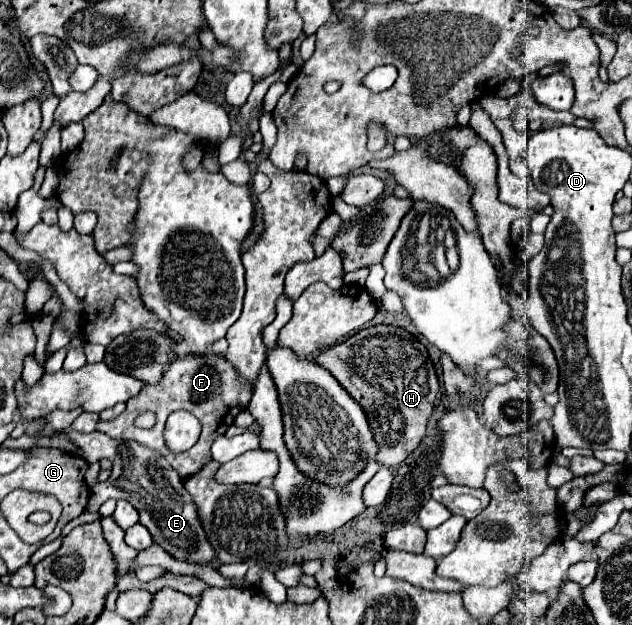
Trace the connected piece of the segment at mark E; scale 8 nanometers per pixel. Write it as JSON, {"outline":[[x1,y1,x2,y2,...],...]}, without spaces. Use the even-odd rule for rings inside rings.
{"outline":[[67,428,65,432,83,450,83,458,87,462,95,462,97,458,113,460,113,472,109,480,91,488,91,498,87,504,89,512,97,512,99,506,109,498,125,498,137,508,141,516,139,522,147,526,147,530,153,534,153,540,171,556,197,564,209,564,215,558,215,552,201,528,191,496,185,492,179,474,159,452,131,440,115,440,103,432,79,434,73,428]]}

